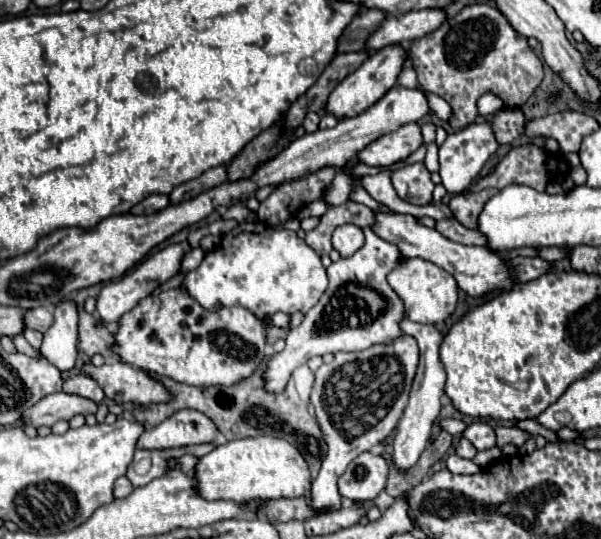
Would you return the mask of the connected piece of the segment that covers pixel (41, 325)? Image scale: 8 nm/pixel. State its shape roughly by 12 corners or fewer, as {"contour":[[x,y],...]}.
{"contour":[[30,309],[26,313],[26,327],[48,331],[54,315],[44,309]]}

